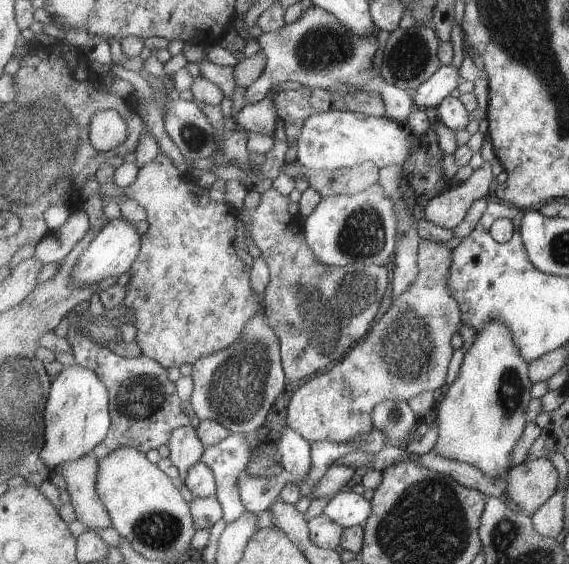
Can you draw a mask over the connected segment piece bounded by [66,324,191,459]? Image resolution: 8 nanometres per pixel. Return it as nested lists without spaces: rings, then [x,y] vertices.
[[[73,324],[66,336],[73,348],[75,362],[95,370],[105,386],[108,386],[111,397],[113,426],[107,438],[94,450],[99,459],[107,458],[123,446],[135,447],[144,453],[163,444],[167,446],[171,442],[171,434],[177,428],[191,424],[191,418],[181,408],[182,401],[177,396],[175,382],[167,378],[165,366],[143,354],[135,358],[117,355],[109,348],[97,344],[89,334],[81,330],[82,324]]]

